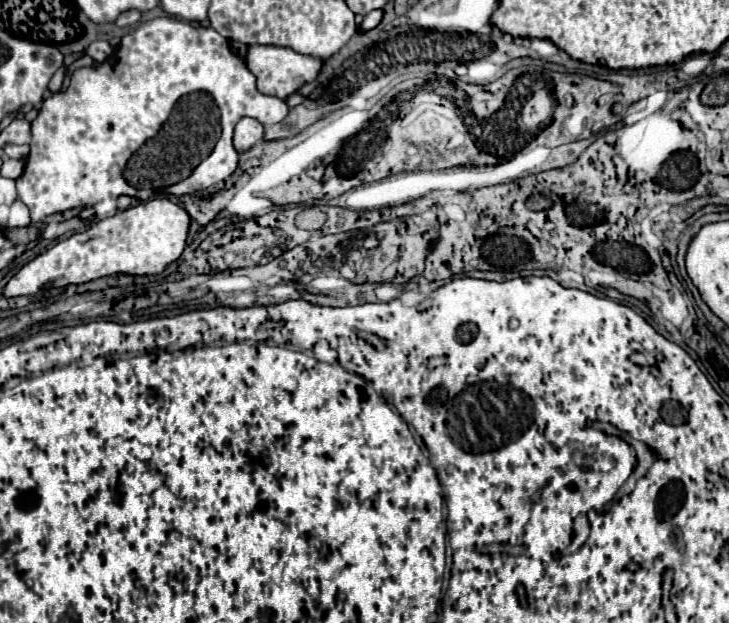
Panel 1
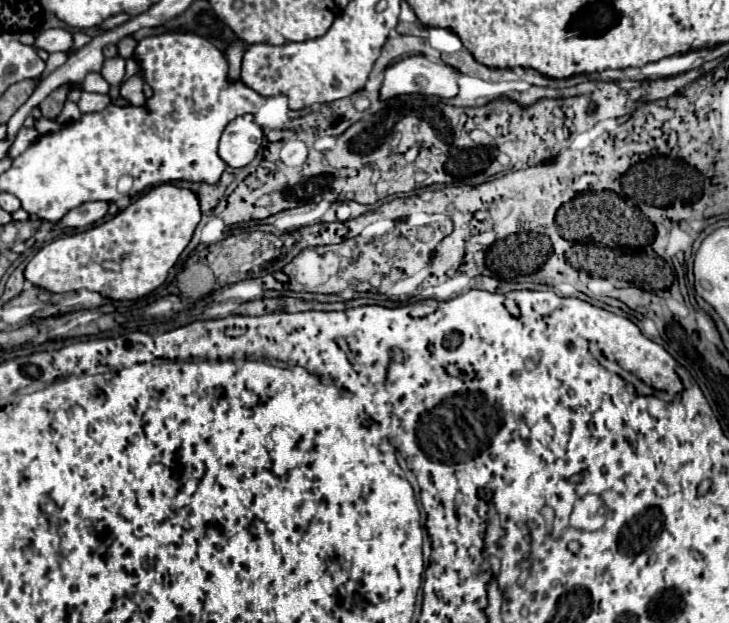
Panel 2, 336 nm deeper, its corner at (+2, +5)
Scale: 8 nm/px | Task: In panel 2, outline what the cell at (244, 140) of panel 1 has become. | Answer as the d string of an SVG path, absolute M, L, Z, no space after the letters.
M241 115L233 119L219 141L219 157L229 167L245 167L249 165L263 141L263 129L255 123L253 115Z

